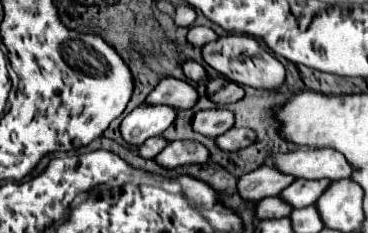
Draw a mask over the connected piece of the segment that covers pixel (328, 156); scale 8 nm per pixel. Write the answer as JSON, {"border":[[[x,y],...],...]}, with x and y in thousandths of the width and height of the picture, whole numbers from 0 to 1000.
{"border":[[[815,635],[745,678],[739,704],[766,747],[832,773],[870,773],[870,764],[924,773],[924,764],[951,764],[957,747],[957,712],[946,712],[946,687],[924,652],[897,635],[875,644]]]}

